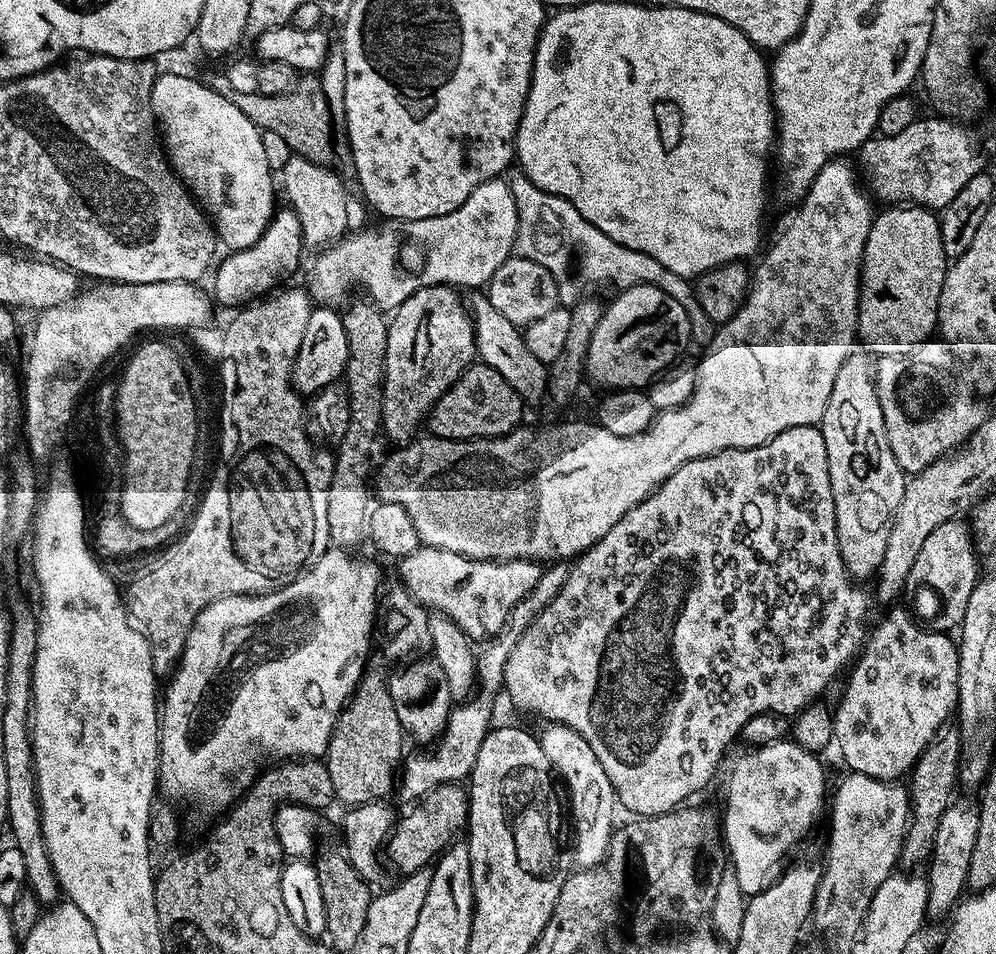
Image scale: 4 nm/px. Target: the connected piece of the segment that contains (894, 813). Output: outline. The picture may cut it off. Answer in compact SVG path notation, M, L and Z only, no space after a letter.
M849 771L848 777L830 796L830 812L832 808L832 829L828 832L828 853L822 856L824 873L820 885L823 888L856 888L856 916L865 916L871 900L882 882L897 871L900 851L904 837L908 833L910 821L909 793L900 782L879 780L861 772Z

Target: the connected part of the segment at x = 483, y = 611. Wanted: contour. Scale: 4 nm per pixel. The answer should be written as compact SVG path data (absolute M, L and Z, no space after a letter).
M427 546L415 548L399 564L399 579L413 599L433 613L453 620L472 642L499 637L509 623L512 608L531 591L542 573L535 560L472 560Z

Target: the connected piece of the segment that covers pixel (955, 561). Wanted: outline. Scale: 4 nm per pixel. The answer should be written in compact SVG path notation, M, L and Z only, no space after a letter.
M951 520L943 523L926 538L922 549L918 550L907 583L912 588L926 587L935 591L940 601L941 621L953 622L953 624L965 620L966 605L980 577L976 560L977 549L971 531L965 523L963 525L960 522L962 521Z

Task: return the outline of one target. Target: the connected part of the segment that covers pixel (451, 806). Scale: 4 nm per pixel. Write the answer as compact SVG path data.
M459 783L440 784L434 790L425 793L415 804L417 804L408 814L402 815L395 821L391 830L398 838L398 854L400 854L400 864L395 869L402 874L411 874L413 872L425 869L431 859L431 862L445 849L445 846L452 836L465 829L468 821L468 794L467 789Z

